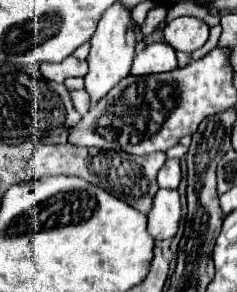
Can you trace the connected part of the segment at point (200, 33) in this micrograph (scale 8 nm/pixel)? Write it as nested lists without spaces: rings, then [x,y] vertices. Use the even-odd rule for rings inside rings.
[[[177,17],[167,23],[163,35],[175,51],[195,51],[207,41],[209,27],[195,17]]]

